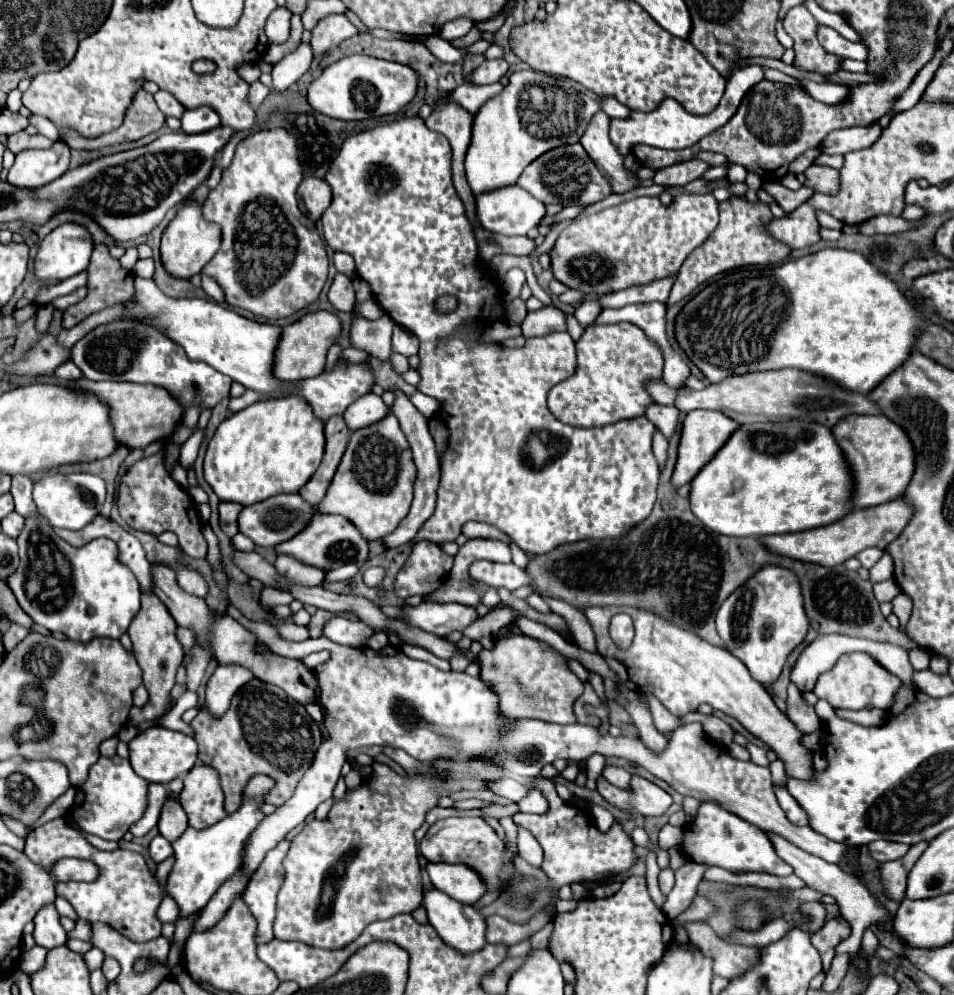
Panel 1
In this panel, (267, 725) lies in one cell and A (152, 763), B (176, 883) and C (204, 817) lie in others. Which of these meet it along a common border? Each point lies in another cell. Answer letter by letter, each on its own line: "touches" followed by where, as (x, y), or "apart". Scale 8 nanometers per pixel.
A: touches (197, 749)
B: touches (246, 786)
C: touches (219, 783)

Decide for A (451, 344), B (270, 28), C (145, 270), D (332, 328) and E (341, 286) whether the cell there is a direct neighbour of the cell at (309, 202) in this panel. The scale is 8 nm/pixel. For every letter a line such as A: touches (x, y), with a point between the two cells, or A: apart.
A: touches (331, 199)
B: apart
C: apart
D: apart
E: apart

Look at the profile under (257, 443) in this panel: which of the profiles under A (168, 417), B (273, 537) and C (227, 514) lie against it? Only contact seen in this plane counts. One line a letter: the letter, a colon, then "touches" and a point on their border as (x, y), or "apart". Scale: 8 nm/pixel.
A: apart
B: touches (270, 496)
C: touches (233, 501)

